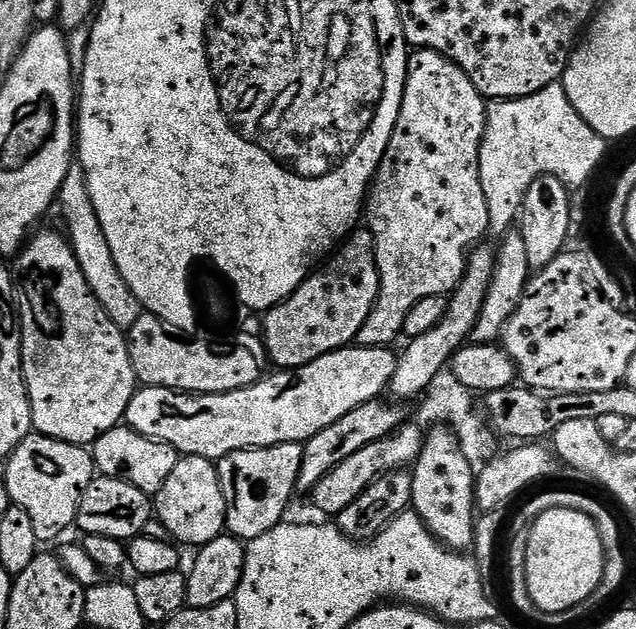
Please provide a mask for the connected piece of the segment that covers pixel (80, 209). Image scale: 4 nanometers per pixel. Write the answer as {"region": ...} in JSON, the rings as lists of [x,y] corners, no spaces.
{"region":[[[71,167],[58,192],[56,204],[59,209],[62,207],[62,216],[66,219],[65,235],[80,262],[80,270],[84,270],[84,278],[96,302],[100,302],[104,314],[108,314],[108,318],[112,318],[118,328],[128,330],[136,326],[136,318],[144,315],[142,303],[136,298],[136,294],[132,294],[132,290],[128,290],[128,282],[120,278],[120,270],[116,270],[116,261],[112,259],[112,250],[108,250],[108,238],[104,238],[104,230],[100,230],[100,218],[96,218],[96,210],[88,194],[86,175],[81,167]]]}

